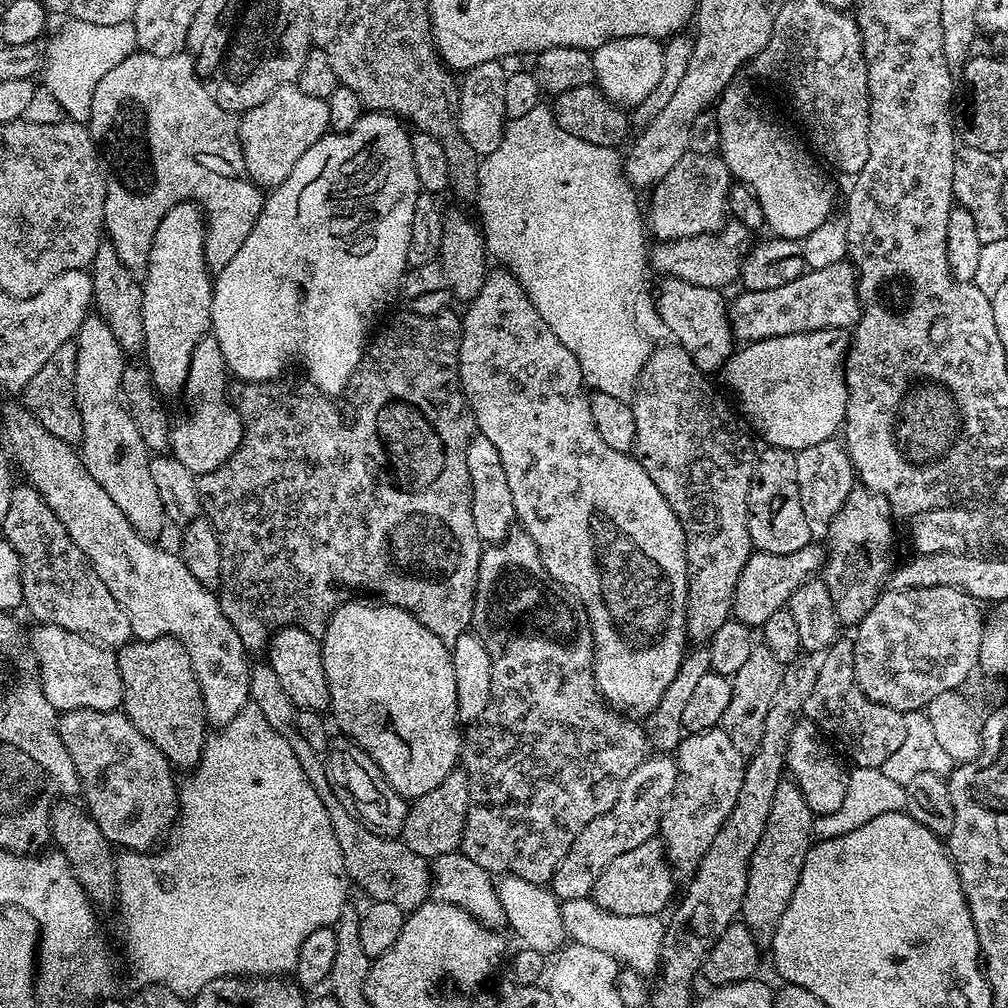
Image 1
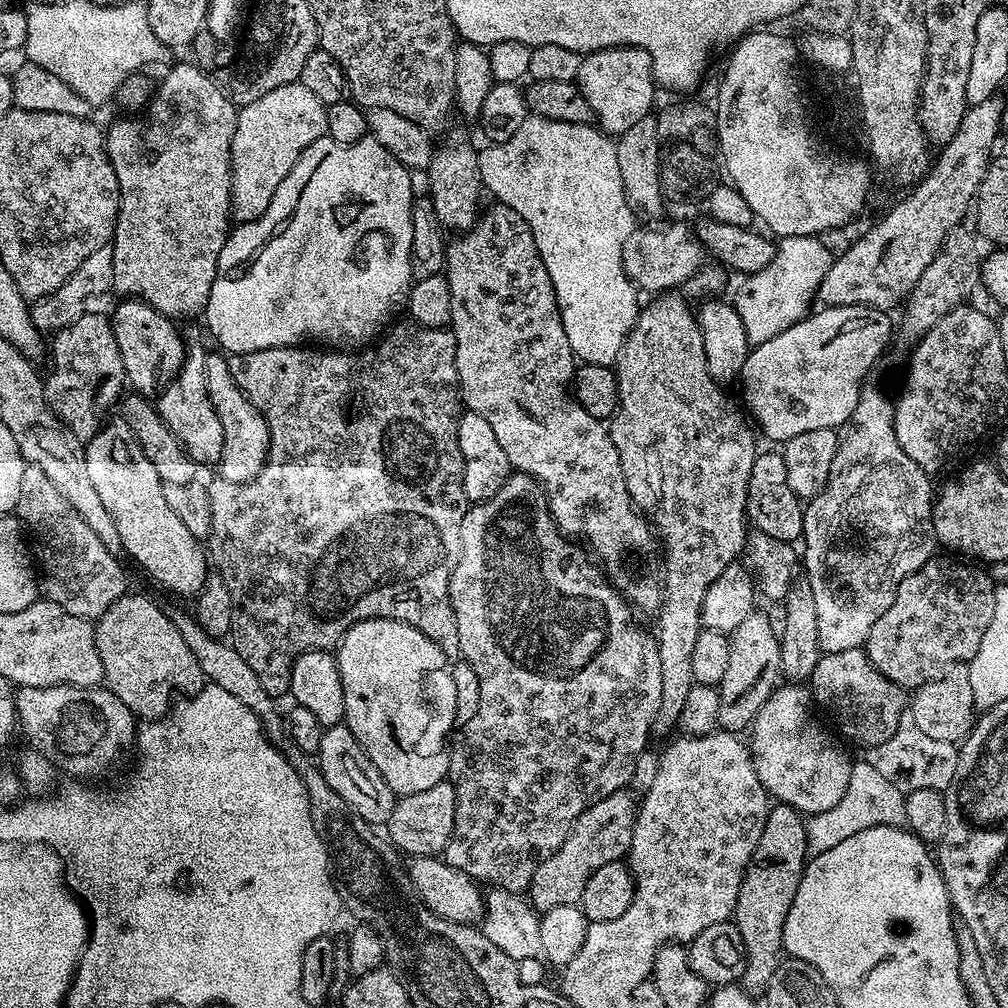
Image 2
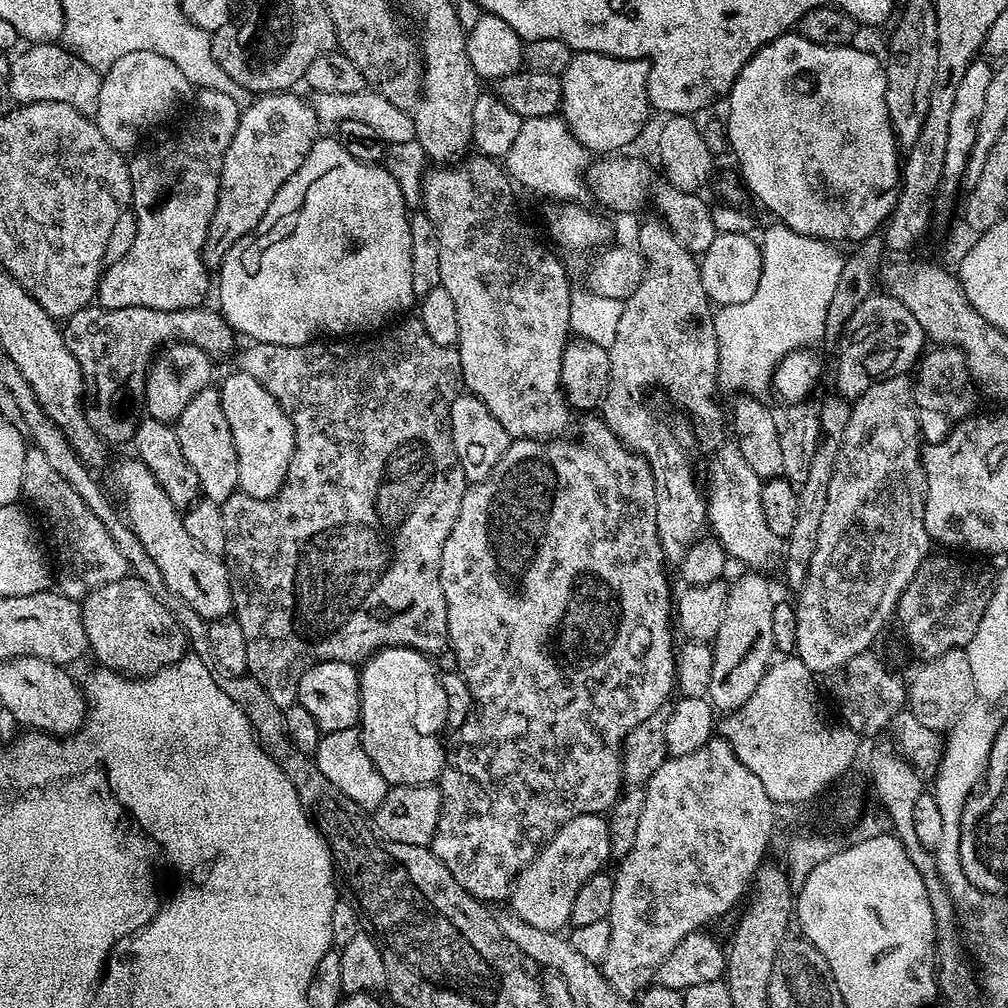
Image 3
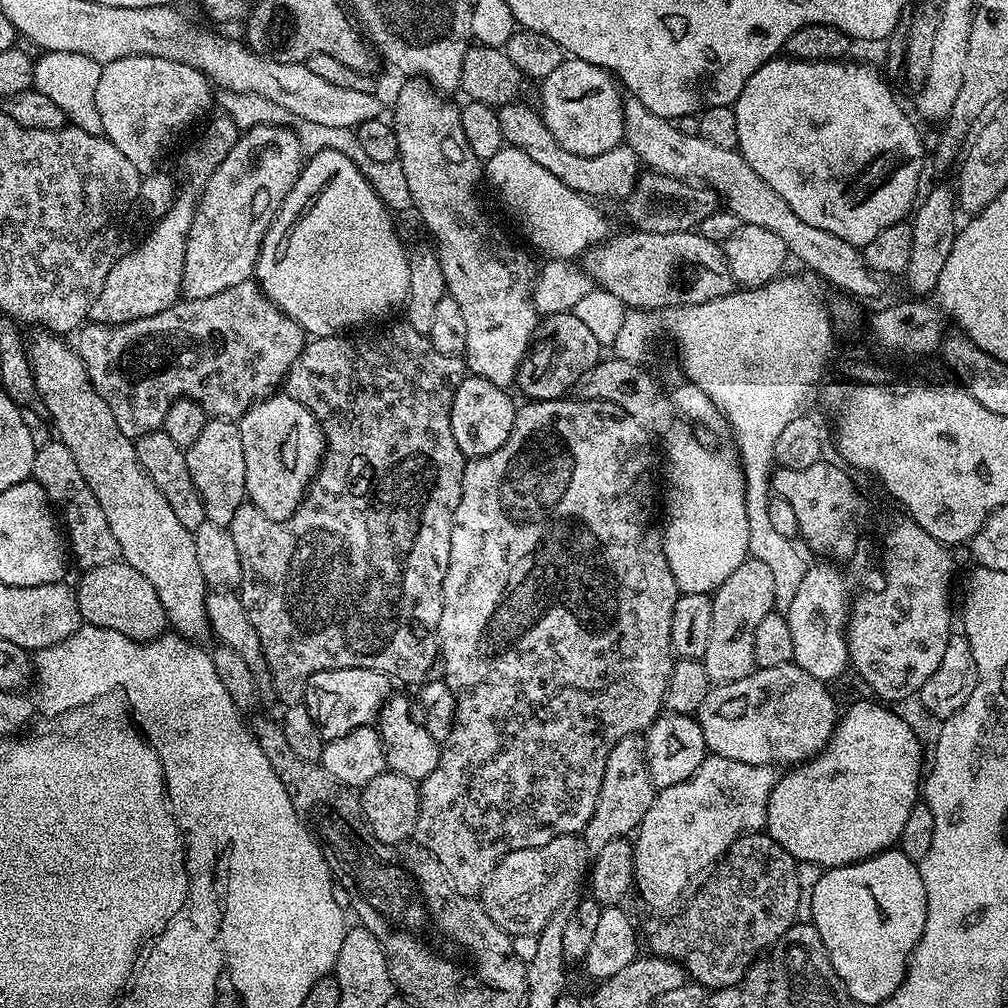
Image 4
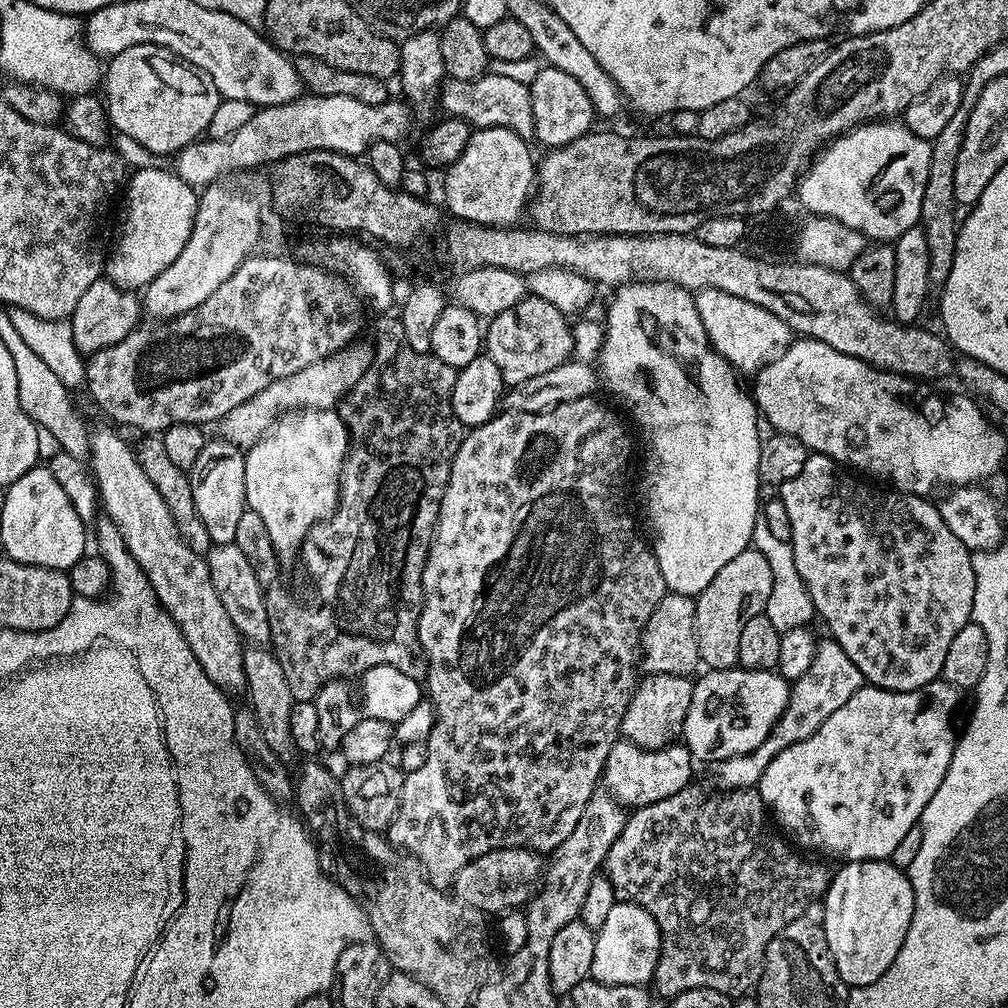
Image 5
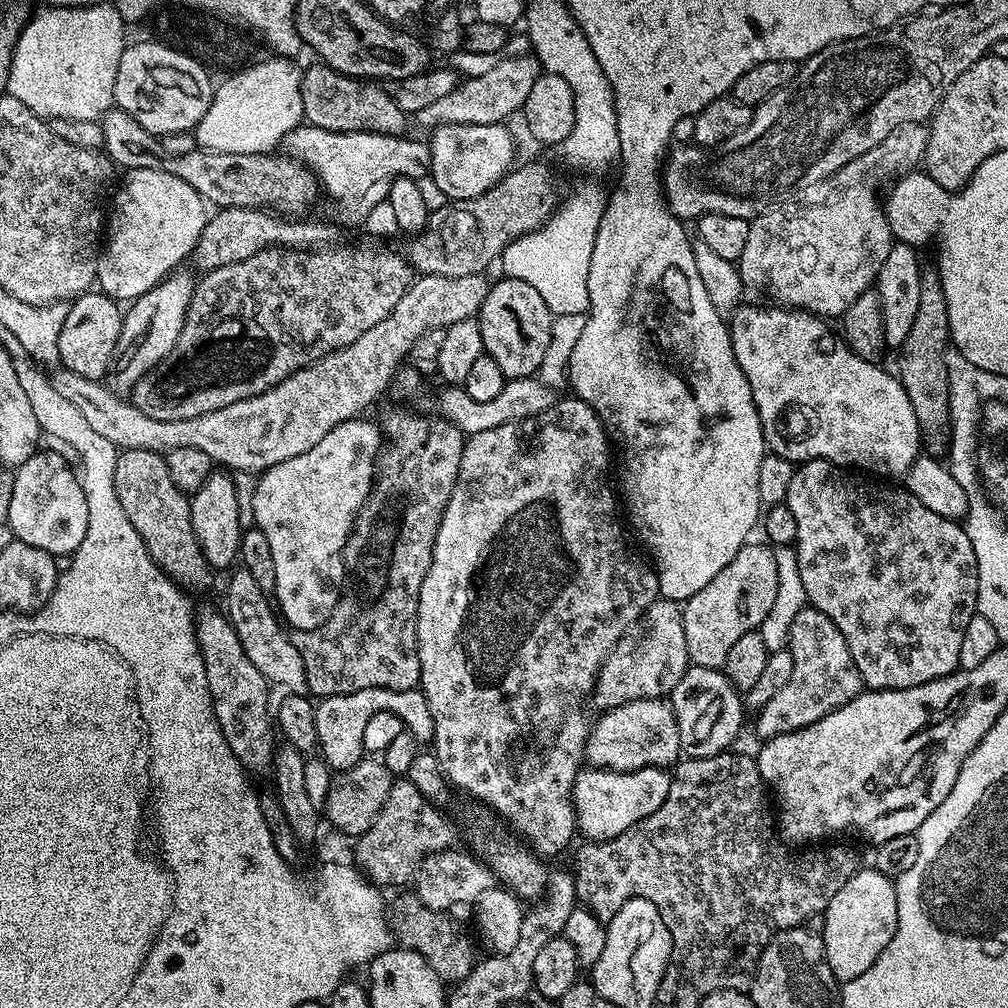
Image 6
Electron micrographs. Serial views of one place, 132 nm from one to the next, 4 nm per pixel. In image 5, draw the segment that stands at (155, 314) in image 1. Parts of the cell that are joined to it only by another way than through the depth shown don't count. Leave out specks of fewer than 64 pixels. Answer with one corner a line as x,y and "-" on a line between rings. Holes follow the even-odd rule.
219,438
209,439
202,446
202,454
188,472
188,481
194,490
194,510
206,526
213,544
235,544
238,522
246,510
246,462
245,449

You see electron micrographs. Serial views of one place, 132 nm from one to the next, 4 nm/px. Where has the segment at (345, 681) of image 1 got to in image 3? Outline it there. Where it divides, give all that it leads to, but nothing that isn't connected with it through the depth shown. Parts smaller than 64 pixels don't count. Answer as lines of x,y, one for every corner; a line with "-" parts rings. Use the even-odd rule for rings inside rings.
382,648
377,650
372,656
364,661
359,669
360,673
360,723
358,731
362,738
362,746
366,750
366,754
370,754
370,762
374,762
374,766
378,766
378,774
382,774
382,778
386,778
389,786
397,784
405,784
406,786
418,786
419,784
436,784
440,778
440,771
444,768
444,757
446,755
445,745
440,745
440,740
428,728
440,728
444,723
444,710
442,701
446,698
446,690
442,690
442,682
438,671
431,659
425,656
423,652
418,652
413,648

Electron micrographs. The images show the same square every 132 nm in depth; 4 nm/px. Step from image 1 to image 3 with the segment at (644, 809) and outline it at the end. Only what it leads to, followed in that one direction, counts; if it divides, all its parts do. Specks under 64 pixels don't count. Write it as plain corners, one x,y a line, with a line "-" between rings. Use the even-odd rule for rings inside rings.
582,814
566,822
552,841
516,875
510,893
511,913
538,930
561,931
569,925
570,909
582,882
601,871
611,855
610,830
603,815

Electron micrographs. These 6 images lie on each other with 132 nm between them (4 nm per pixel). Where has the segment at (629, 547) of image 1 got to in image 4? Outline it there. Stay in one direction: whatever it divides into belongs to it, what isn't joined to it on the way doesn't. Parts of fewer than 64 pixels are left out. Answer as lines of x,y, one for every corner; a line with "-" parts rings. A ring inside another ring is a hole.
408,78
403,82
405,84
401,86
400,93
396,96
396,105
392,108
390,123
398,138
398,159
402,166
402,171
406,176
406,183
409,186
412,208
414,212
420,215
421,222
432,231
432,236
436,239
437,245
435,244
434,251
442,266
444,287
447,295
452,296
454,302
458,302
458,306
462,310
462,319
466,321
466,350
464,351
464,356
466,357
467,371
471,375
486,378
486,382
494,382
494,386
505,390
511,389
516,383
518,366
524,361
524,356
528,352
528,346
532,342
532,337
536,335
538,327
538,313
534,303
534,285
538,277
537,265
532,265
531,258
484,213
484,208
480,205
479,198
476,197
476,191
480,188
480,180
482,184
482,161
476,157
474,150
470,150
470,142
466,142
466,134
462,130
462,122
460,121
460,108
457,105
452,105
448,101
451,99
441,95
437,89
433,88
423,78

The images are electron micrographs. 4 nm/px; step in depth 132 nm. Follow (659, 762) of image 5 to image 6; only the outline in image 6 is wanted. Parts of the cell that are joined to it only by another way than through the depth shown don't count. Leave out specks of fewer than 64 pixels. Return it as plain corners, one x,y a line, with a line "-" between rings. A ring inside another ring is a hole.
589,767
576,775
572,787
572,805
576,811
576,826
585,841
609,840
622,830
642,822
670,794
673,773
662,768
643,768
633,772
615,772
609,768

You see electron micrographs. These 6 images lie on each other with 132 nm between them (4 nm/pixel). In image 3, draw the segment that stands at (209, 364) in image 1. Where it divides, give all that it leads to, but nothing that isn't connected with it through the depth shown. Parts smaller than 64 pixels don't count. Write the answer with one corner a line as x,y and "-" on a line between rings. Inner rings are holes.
233,370
224,381
219,381
218,387
222,414
226,414
226,422
230,422
230,434
238,454
239,491
250,498
271,500
284,484
294,454
296,443
290,418
276,405
276,399
250,378
250,374

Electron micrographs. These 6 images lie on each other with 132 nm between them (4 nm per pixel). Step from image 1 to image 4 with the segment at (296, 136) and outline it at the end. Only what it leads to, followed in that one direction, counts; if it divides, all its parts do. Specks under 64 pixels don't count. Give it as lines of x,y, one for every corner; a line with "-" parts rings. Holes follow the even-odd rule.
258,125
245,131
240,141
222,158
222,162
210,174
196,201
194,222
190,222
190,234
186,238
186,262
182,274
182,292
187,299
210,298
210,294
222,294
238,282
253,279
256,259
272,219
278,214
286,194
300,177
306,153
291,127
282,125

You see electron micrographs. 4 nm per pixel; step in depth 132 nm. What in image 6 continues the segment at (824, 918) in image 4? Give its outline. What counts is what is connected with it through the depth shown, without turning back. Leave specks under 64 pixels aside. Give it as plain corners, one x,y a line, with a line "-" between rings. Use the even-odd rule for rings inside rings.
872,866
861,867
850,882
834,894
834,902
830,902
823,913
824,953
836,981
869,975
878,954
890,946
890,938
894,938
894,930
898,926
898,898
893,877
883,876

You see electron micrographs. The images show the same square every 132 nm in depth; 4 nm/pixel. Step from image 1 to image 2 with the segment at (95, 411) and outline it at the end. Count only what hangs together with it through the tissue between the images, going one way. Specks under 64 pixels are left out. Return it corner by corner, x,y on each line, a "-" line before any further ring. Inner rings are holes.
116,418
113,424
105,423
100,433
93,440
87,441
84,453
90,482
94,486
94,491
98,493
102,506
106,506
110,518
114,518
121,549
132,555
133,562
144,568
150,579
157,580
174,595
195,597
202,590
210,573
210,560
206,555
205,545
196,540
194,534
190,534
190,530
186,530
186,525
176,517
174,510
170,510
166,502
164,484
158,478
158,470
154,470
150,458
146,458
138,438
130,430
128,423
123,418

